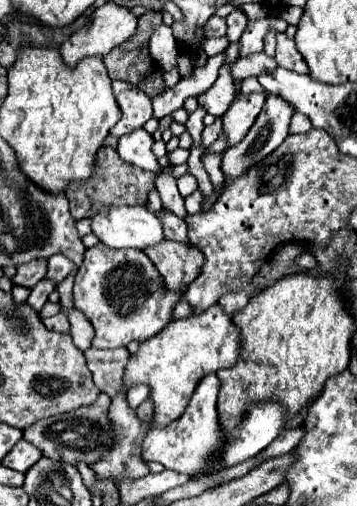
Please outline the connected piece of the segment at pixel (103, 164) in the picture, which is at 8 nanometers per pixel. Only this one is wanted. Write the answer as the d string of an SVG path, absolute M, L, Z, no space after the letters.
M104 145L96 153L92 175L84 181L70 181L70 185L66 187L66 197L70 201L70 213L74 219L84 219L94 211L96 205L98 209L106 205L144 205L148 199L148 191L154 187L154 179L156 179L156 173L146 173L122 161L116 149Z

